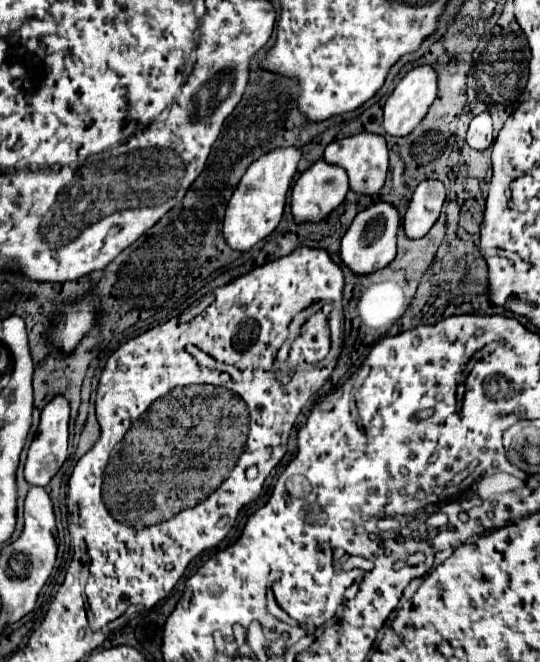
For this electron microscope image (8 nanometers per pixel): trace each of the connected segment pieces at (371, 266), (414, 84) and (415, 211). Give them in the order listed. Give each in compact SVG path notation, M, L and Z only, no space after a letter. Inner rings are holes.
M384 201L372 203L370 207L362 209L354 217L352 225L348 227L346 235L342 237L342 249L340 249L342 261L358 275L366 275L366 273L386 267L396 257L398 229L400 229L400 215L398 215L396 205L384 203Z
M416 65L408 71L384 105L384 129L390 135L408 135L436 99L438 73L432 65Z
M424 179L416 187L404 215L404 231L410 239L424 237L436 223L446 199L446 187L440 179Z

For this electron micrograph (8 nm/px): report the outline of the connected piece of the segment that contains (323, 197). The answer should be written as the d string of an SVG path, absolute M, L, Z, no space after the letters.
M318 159L306 169L292 187L294 221L320 221L336 209L348 193L346 171Z

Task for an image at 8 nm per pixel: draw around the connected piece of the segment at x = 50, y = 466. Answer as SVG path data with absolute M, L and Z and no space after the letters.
M56 395L42 409L38 435L28 449L28 457L26 457L26 465L24 465L24 477L30 485L44 487L66 461L66 457L68 457L68 419L70 419L70 403L64 395Z

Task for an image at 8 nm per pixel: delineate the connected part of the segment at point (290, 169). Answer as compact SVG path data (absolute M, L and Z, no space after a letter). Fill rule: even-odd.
M282 147L282 149L272 149L270 153L264 153L260 161L254 161L242 175L238 187L234 189L230 203L226 207L224 215L224 237L232 249L248 251L254 243L270 235L284 213L284 203L286 203L286 193L290 189L290 181L296 173L296 165L300 161L300 149L298 147Z

